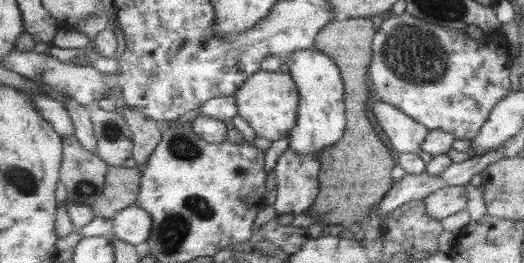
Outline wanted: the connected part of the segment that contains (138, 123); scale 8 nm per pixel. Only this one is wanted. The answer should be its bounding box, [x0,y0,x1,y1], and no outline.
[120,105,163,166]

